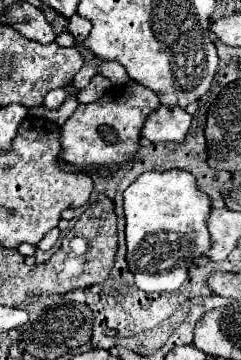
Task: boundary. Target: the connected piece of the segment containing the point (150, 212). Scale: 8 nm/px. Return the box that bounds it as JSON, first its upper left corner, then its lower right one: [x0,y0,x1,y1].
[125,172,211,292]

